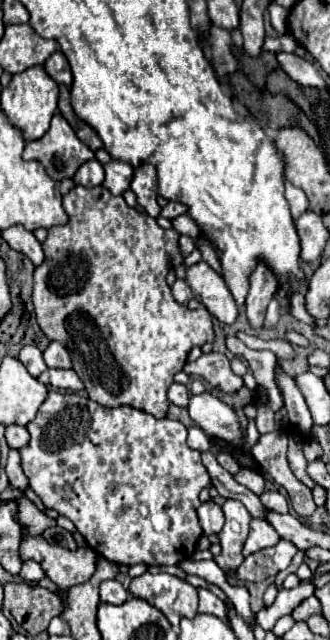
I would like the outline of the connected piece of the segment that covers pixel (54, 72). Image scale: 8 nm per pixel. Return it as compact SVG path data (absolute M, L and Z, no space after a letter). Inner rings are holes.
M56 51L48 57L48 61L44 63L44 69L48 71L48 75L52 79L56 79L56 83L64 83L64 85L70 85L72 83L72 73L70 73L70 65L64 57L62 51Z

